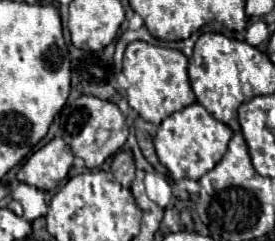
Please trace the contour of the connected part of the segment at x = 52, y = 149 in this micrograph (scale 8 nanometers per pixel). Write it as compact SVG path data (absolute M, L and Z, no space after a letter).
M55 137L51 143L35 151L25 161L25 165L17 173L17 179L43 191L55 191L59 181L67 177L71 165L73 165L71 147L63 139Z

